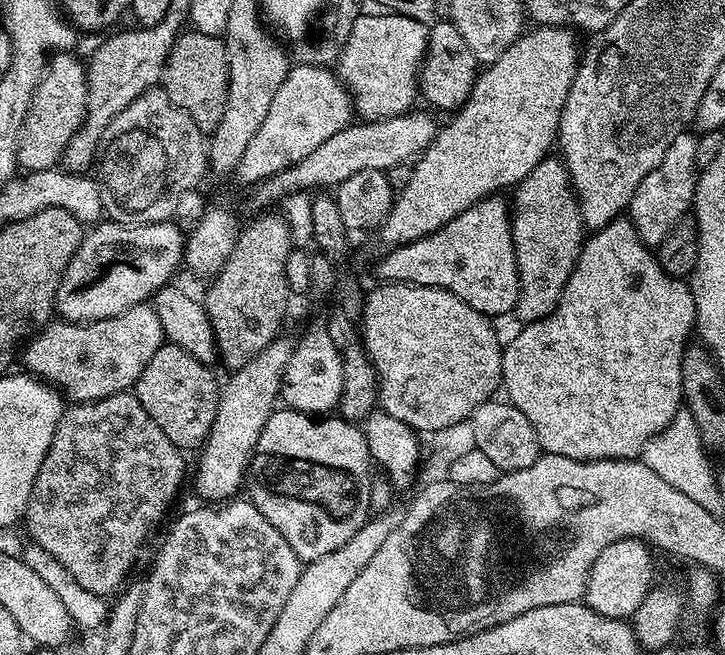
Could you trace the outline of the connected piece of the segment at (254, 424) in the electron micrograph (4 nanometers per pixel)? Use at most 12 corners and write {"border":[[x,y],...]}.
{"border":[[281,334],[219,389],[199,453],[204,502],[245,487],[278,407],[293,341]]}

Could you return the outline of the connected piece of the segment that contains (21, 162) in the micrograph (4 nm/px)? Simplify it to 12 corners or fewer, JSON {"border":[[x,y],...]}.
{"border":[[60,50],[16,142],[24,172],[55,169],[88,109],[88,69]]}

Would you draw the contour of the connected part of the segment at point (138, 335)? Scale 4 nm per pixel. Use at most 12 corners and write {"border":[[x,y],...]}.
{"border":[[151,303],[43,325],[22,364],[69,401],[135,385],[165,343]]}

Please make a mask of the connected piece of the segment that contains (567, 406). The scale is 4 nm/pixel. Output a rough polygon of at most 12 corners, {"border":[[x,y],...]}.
{"border":[[631,220],[503,345],[541,449],[631,460],[681,411],[691,287]]}

